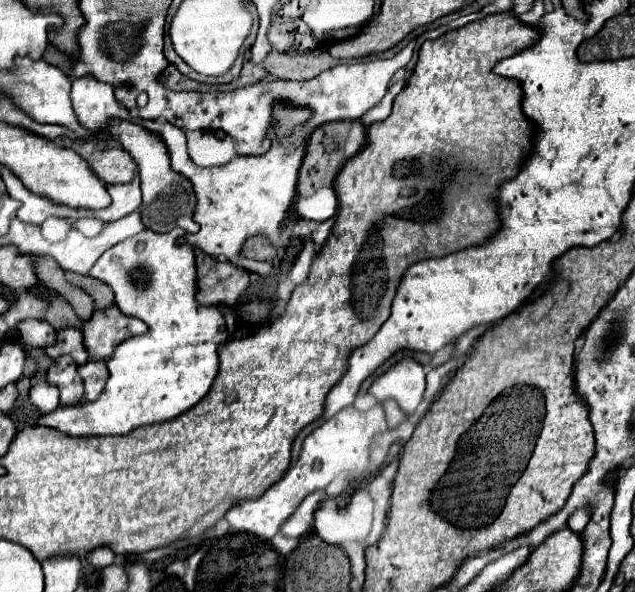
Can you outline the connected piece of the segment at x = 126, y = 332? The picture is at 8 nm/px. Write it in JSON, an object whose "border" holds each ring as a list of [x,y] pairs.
{"border":[[[115,304],[103,310],[97,308],[91,314],[91,320],[85,320],[83,324],[83,340],[89,356],[103,360],[107,360],[111,352],[115,352],[119,342],[145,332],[147,326],[141,320],[125,316]]]}

